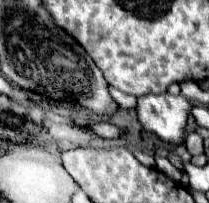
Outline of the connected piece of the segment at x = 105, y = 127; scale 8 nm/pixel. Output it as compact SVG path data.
M95 124L95 126L91 126L91 132L95 132L97 136L101 136L101 138L119 138L121 134L123 134L123 130L119 130L117 126L113 126L113 124Z

